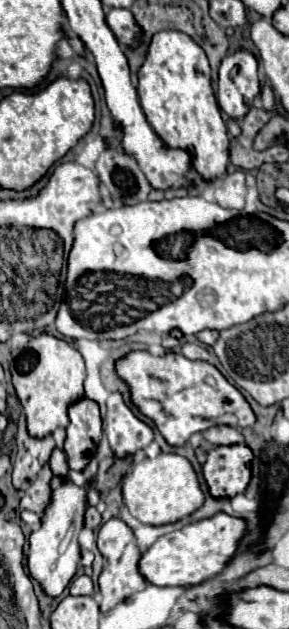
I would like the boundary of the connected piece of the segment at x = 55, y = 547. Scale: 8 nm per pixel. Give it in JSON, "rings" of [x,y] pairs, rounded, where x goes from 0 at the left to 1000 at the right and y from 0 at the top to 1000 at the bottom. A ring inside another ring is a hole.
{"rings":[[[201,758],[180,762],[180,800],[145,822],[145,838],[104,851],[104,879],[97,901],[118,921],[138,924],[152,940],[173,949],[201,949],[221,933],[249,924],[270,892],[277,892],[277,866],[263,860],[277,841],[291,838],[291,812],[298,812],[298,774],[263,774],[235,762],[215,765]]]}

